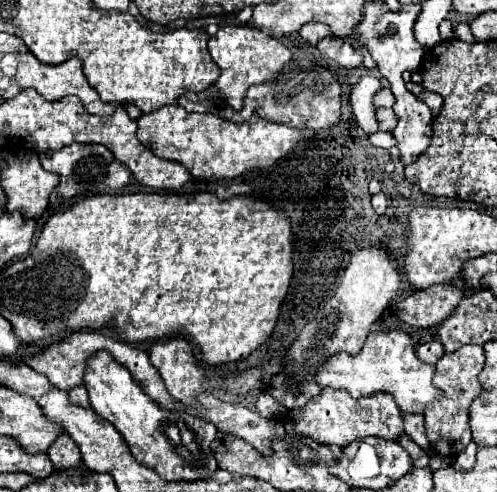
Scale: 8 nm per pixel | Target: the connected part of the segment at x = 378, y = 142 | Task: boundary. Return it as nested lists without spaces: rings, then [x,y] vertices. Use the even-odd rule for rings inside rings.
[[[375,132],[367,140],[369,140],[369,144],[379,146],[379,148],[393,148],[397,144],[397,140],[393,140],[393,134],[389,134],[389,132]]]

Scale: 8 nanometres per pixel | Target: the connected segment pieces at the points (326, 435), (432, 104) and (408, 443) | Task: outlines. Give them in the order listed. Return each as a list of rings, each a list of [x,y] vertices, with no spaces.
[[[323,388],[319,396],[309,400],[305,406],[289,410],[285,418],[285,430],[289,434],[303,434],[313,438],[319,444],[335,444],[339,448],[345,448],[353,440],[361,440],[367,436],[379,436],[385,440],[397,440],[397,436],[403,432],[403,420],[399,414],[399,408],[393,400],[393,396],[381,392],[365,398],[353,400],[345,390],[333,390]]]
[[[421,90],[421,92],[419,92],[419,98],[421,98],[429,108],[435,108],[435,116],[437,116],[437,112],[439,112],[441,106],[443,106],[443,98],[441,98],[439,94],[429,92],[429,90]]]
[[[407,434],[405,436],[401,436],[401,440],[397,440],[409,454],[411,454],[411,458],[413,458],[413,464],[415,466],[419,466],[419,468],[425,468],[425,466],[429,466],[429,456],[427,456],[427,452],[423,450],[423,448],[419,448]]]

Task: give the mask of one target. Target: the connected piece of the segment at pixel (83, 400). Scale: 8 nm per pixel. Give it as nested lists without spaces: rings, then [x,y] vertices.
[[[77,386],[73,390],[69,390],[69,400],[73,406],[81,406],[81,408],[89,408],[89,398],[87,398],[87,390],[83,386]]]

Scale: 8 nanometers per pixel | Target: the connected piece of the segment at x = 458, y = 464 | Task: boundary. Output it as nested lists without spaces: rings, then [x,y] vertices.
[[[471,442],[471,444],[465,448],[465,452],[463,452],[463,454],[459,454],[459,456],[455,458],[453,468],[467,472],[469,468],[473,468],[473,464],[475,464],[475,456],[477,456],[477,444],[475,444],[475,442]]]

